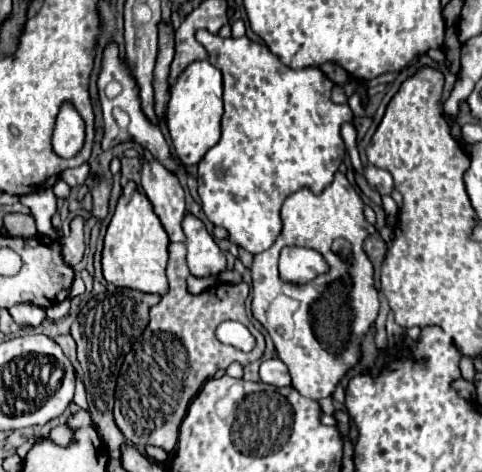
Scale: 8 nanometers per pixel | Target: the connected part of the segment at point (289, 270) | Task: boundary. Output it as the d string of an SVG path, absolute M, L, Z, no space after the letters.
M287 246L281 250L279 274L283 282L303 286L325 272L329 272L329 264L317 250L299 246Z

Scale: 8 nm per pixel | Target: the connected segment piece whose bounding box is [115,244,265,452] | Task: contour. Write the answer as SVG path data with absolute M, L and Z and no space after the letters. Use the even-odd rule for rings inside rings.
M169 244L169 290L161 302L151 308L151 320L141 338L133 344L133 352L125 358L117 378L115 424L123 432L125 440L139 448L151 444L163 448L165 452L173 452L179 426L201 386L213 378L217 370L225 370L233 362L247 366L259 360L265 352L265 338L249 322L245 312L245 300L249 296L249 286L245 282L217 282L201 294L191 294L187 290L187 276L189 268L185 262L185 244ZM223 320L237 320L245 324L255 336L257 346L245 354L233 346L221 344L215 338L215 326Z

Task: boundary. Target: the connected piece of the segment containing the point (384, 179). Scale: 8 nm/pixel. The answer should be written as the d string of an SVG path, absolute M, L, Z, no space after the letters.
M367 166L365 168L365 178L367 178L369 186L373 190L377 190L381 196L393 192L393 178L391 178L391 174L387 170L381 170L381 168L375 168L375 166Z

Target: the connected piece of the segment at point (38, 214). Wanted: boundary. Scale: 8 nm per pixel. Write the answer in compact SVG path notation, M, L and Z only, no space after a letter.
M41 190L41 192L31 192L21 196L21 202L29 206L35 222L37 222L37 234L55 238L55 230L51 224L53 214L57 212L57 196L53 190Z

